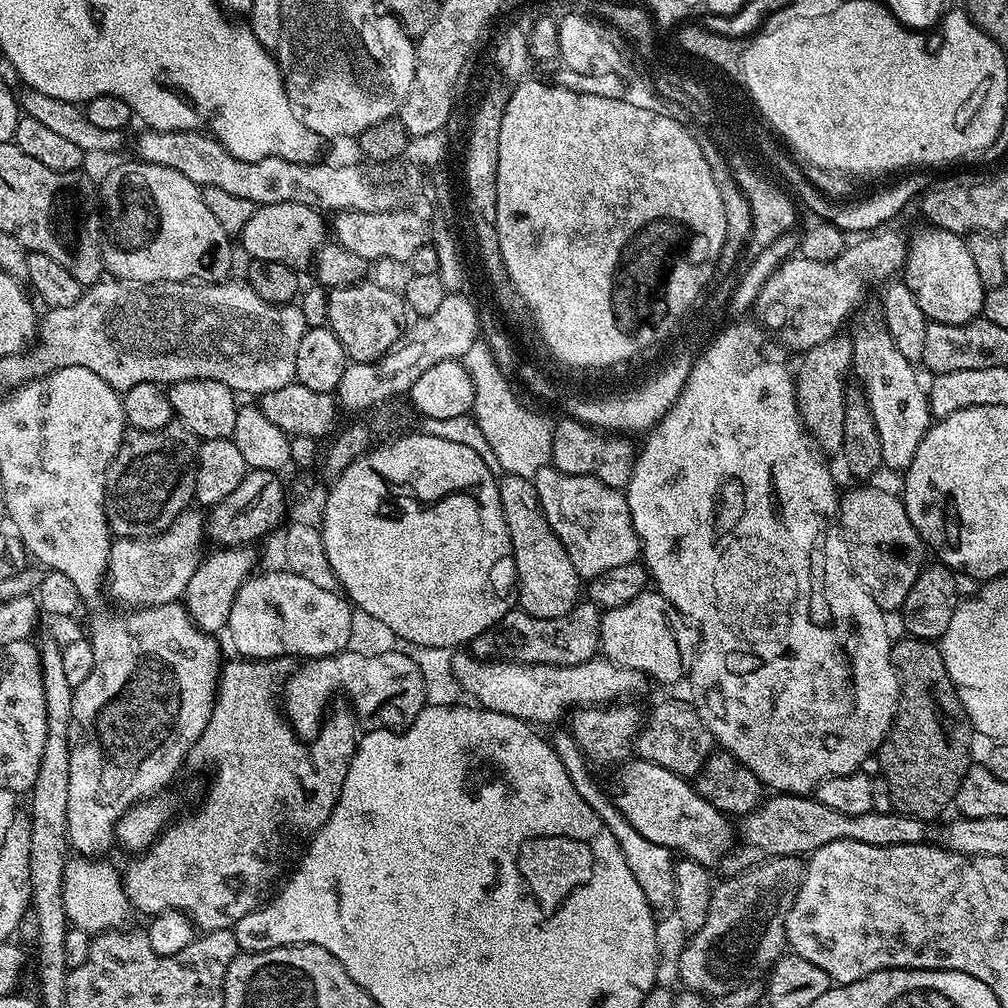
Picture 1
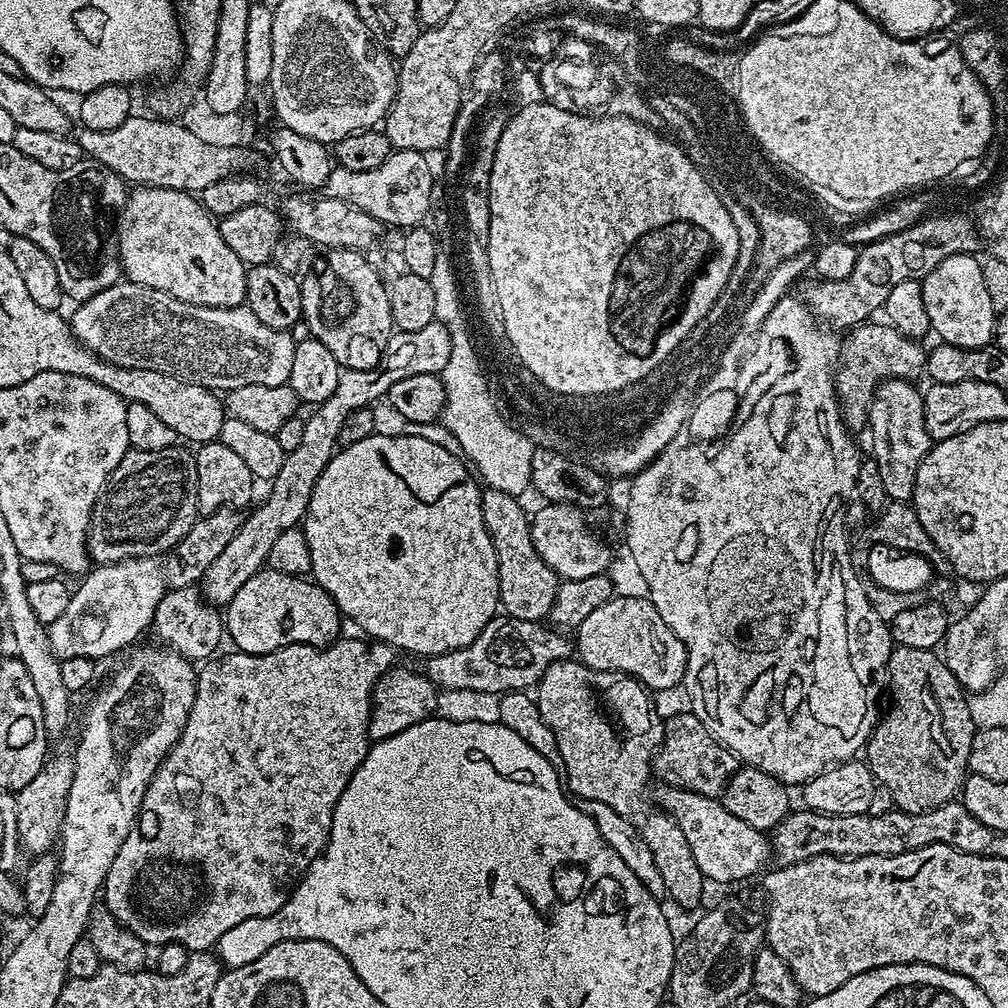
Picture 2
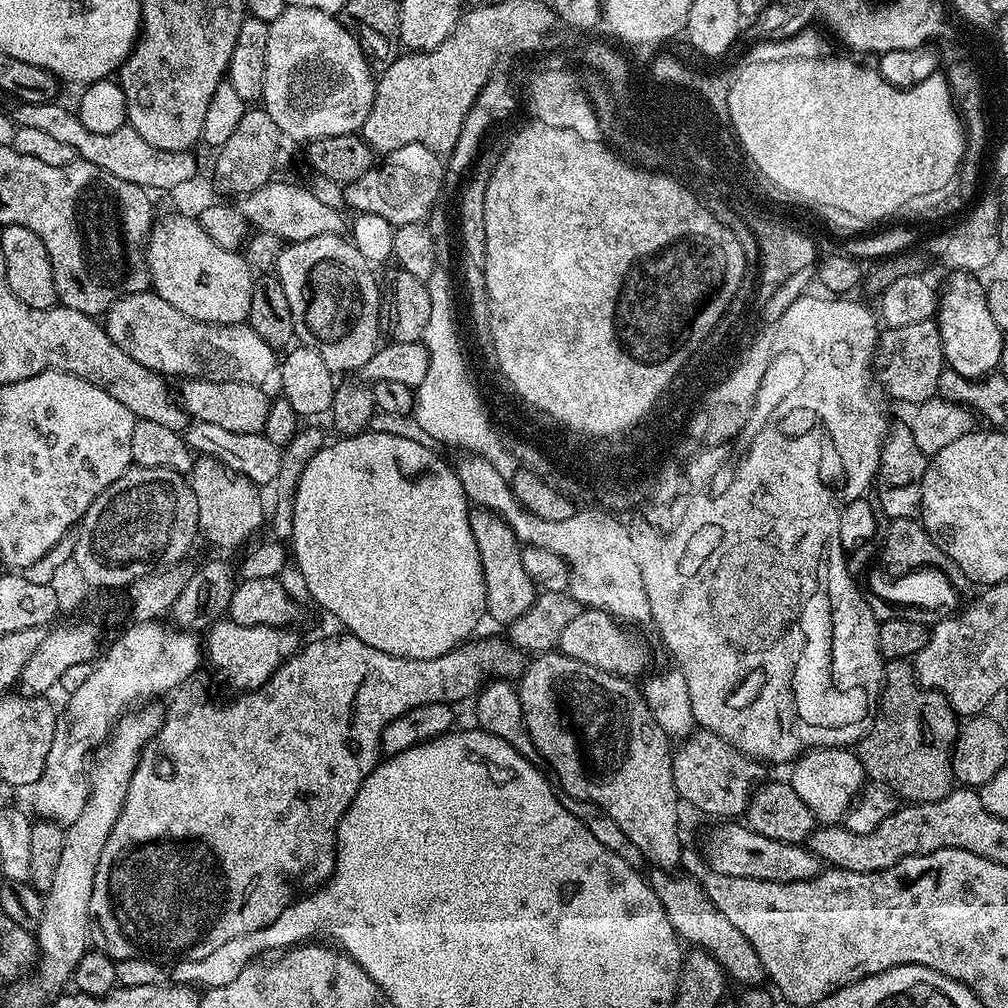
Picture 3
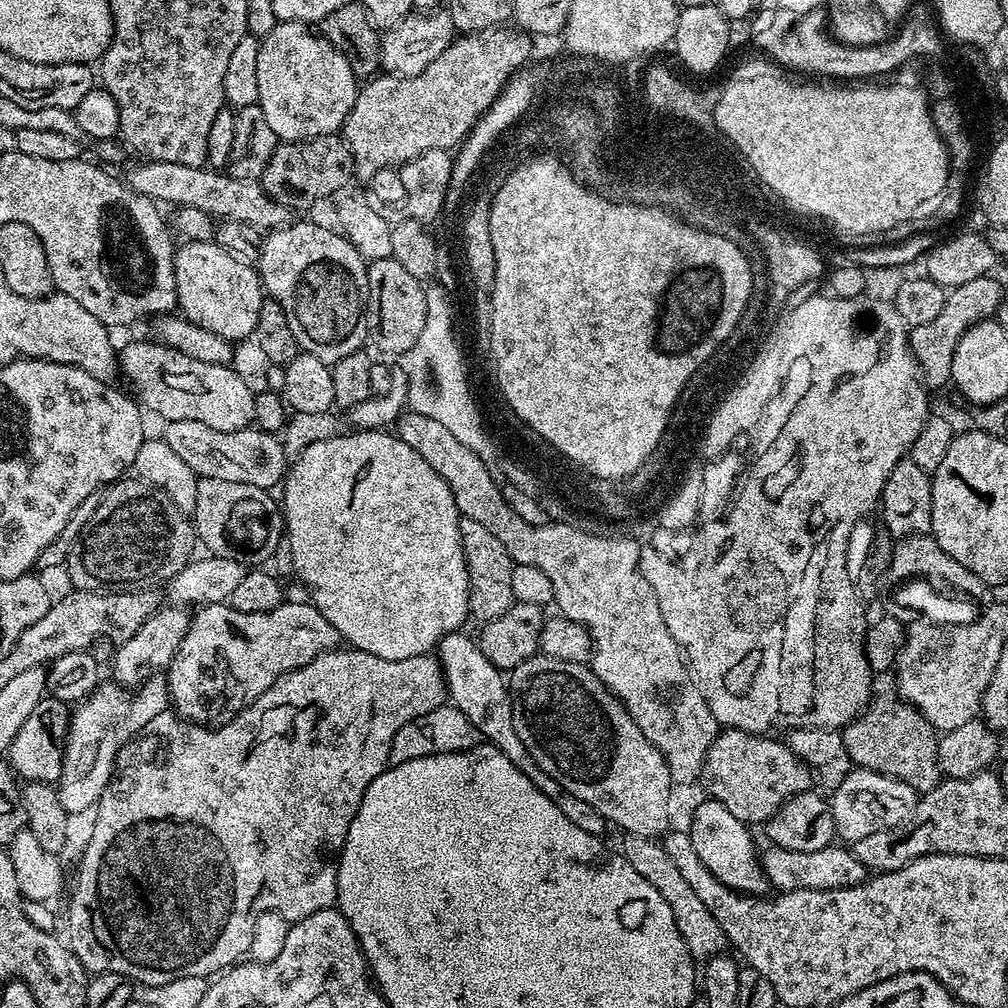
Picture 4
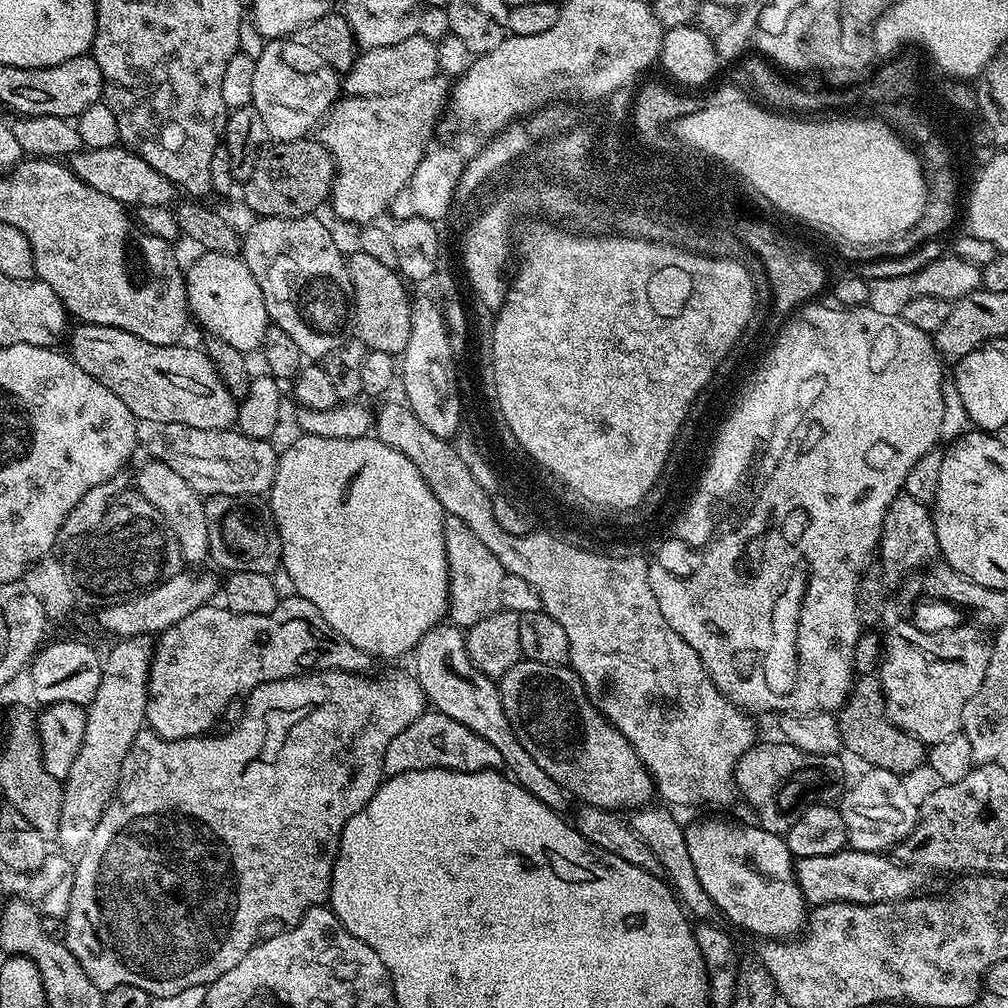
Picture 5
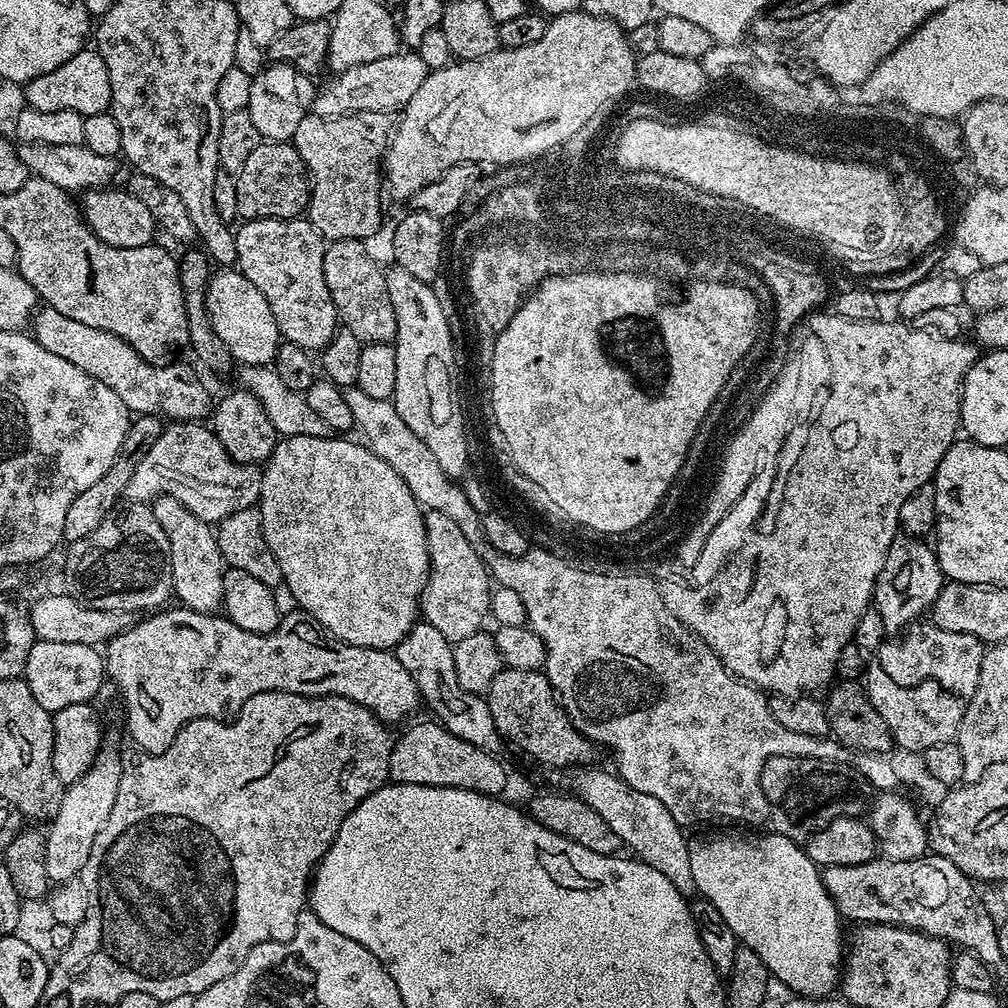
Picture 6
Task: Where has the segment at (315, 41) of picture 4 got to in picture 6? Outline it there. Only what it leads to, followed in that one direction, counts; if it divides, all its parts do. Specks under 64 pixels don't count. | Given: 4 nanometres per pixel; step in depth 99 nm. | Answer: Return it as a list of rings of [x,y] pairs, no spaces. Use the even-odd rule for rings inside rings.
[[[269,63],[256,76],[252,78],[250,86],[250,102],[246,111],[254,121],[254,127],[265,141],[291,141],[298,122],[302,122],[304,116],[312,112],[312,104],[316,101],[317,85],[312,85],[313,77],[309,73],[301,72],[293,64]]]

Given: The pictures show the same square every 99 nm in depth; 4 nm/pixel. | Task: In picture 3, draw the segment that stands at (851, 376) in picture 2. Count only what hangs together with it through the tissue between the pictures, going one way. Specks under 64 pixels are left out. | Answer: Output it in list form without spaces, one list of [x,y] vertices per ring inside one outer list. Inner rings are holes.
[[[935,319],[914,326],[888,328],[878,340],[878,384],[898,400],[915,406],[937,395],[938,378],[945,370],[940,325]]]

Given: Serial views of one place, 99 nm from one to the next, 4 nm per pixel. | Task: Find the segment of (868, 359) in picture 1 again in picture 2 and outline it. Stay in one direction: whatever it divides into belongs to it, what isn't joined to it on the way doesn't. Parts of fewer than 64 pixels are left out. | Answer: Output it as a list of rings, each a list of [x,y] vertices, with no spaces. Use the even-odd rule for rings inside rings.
[[[885,380],[878,385],[868,403],[866,432],[872,435],[870,458],[877,463],[878,474],[882,476],[885,492],[892,502],[911,501],[916,471],[934,443],[926,430],[924,398],[916,386],[907,380]]]

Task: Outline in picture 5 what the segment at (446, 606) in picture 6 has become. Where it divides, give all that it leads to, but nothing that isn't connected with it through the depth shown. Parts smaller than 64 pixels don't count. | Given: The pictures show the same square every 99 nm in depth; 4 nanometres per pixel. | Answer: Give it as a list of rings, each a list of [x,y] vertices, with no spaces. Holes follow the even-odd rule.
[[[445,515],[444,541],[448,563],[447,619],[455,627],[467,630],[482,622],[482,618],[501,611],[498,593],[506,573],[498,558],[494,558],[494,554],[490,554],[490,550],[486,550],[486,546],[482,546],[478,538],[474,538],[474,532],[470,530],[470,526],[466,526],[466,522],[462,522],[462,518]]]

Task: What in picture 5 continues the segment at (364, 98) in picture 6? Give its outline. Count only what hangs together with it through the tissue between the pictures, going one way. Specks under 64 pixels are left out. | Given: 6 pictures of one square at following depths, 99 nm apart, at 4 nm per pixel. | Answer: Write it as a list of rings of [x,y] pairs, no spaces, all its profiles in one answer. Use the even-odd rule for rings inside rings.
[[[417,34],[406,38],[406,42],[398,42],[394,46],[361,51],[350,71],[343,73],[343,95],[345,97],[385,96],[401,92],[418,82],[426,82],[426,78],[437,75],[441,71],[440,56],[436,53],[436,48],[438,48],[437,41],[428,40]]]

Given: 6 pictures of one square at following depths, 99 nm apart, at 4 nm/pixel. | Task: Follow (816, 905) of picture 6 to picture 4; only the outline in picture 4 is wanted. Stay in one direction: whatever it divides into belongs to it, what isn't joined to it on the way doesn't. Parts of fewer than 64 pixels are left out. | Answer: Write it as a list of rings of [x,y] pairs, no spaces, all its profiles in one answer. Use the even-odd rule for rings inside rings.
[[[704,798],[692,816],[692,825],[687,825],[686,831],[692,840],[694,854],[698,854],[706,870],[710,870],[718,882],[741,894],[764,894],[769,891],[770,885],[758,863],[758,848],[756,852],[756,844],[748,833],[751,832],[749,825],[734,818],[734,814],[730,814],[720,802]]]

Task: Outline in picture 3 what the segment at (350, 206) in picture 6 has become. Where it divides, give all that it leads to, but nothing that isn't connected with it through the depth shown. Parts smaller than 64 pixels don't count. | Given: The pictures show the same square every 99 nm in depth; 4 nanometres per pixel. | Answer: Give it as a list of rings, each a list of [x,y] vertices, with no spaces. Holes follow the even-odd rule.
[[[469,13],[461,15],[455,30],[434,50],[429,52],[408,52],[400,56],[384,73],[379,73],[376,81],[376,93],[370,106],[370,114],[366,114],[366,122],[362,129],[362,137],[373,153],[387,154],[402,146],[421,144],[437,154],[448,154],[458,142],[459,131],[462,130],[466,116],[475,106],[479,92],[486,86],[492,72],[488,68],[488,60],[476,60],[476,22]]]

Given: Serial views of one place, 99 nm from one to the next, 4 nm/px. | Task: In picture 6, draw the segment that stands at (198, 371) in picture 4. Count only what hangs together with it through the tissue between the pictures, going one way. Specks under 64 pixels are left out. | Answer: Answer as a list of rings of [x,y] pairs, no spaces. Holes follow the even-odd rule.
[[[47,306],[41,307],[33,315],[30,321],[30,335],[45,350],[50,350],[50,354],[55,354],[57,358],[66,358],[66,362],[74,362],[78,370],[86,370],[90,378],[98,378],[102,386],[110,386],[118,398],[128,407],[129,413],[142,416],[159,416],[168,422],[200,422],[209,415],[210,392],[205,389],[200,381],[197,369],[187,368],[181,362],[169,362],[167,364],[151,364],[146,362],[134,350],[134,346],[127,344],[122,338],[110,334],[106,330],[98,330],[94,326],[86,326],[83,322],[74,322],[74,318],[66,318],[66,314],[58,314],[58,310]]]

